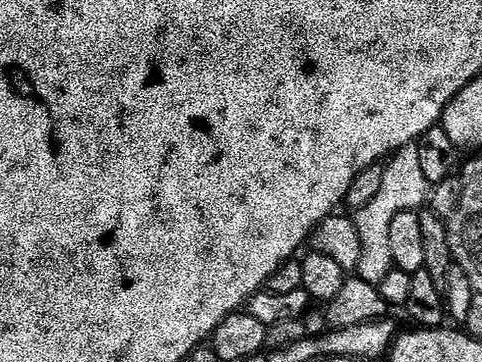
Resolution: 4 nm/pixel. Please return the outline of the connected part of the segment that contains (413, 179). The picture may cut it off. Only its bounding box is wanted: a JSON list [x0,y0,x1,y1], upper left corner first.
[352,143,432,286]

